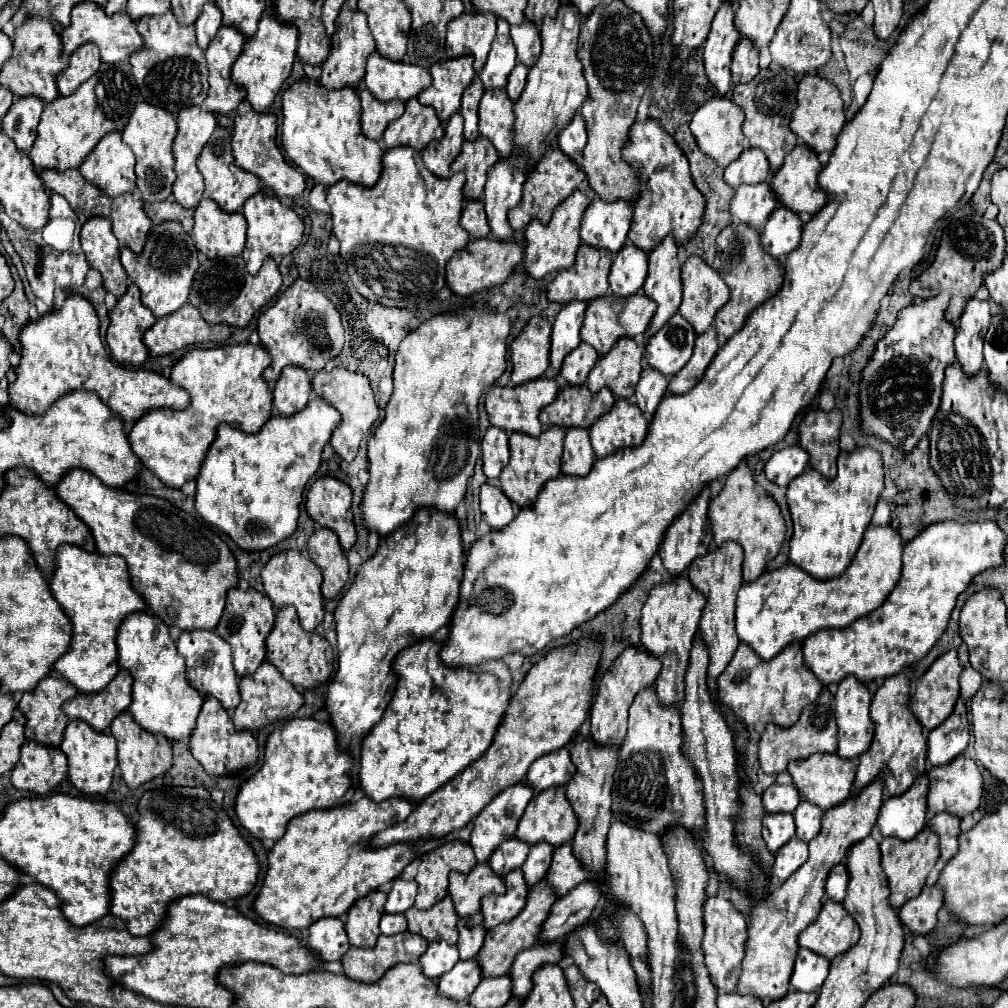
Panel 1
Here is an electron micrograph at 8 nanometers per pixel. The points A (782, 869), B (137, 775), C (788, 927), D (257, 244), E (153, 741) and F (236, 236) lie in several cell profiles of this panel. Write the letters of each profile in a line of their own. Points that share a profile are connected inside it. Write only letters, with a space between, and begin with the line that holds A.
A
B E
C
D
F

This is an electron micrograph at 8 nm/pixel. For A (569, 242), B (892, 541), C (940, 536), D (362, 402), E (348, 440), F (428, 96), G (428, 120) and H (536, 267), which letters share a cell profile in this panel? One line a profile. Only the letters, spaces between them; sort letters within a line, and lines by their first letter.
A H
B
C
D E
F
G

